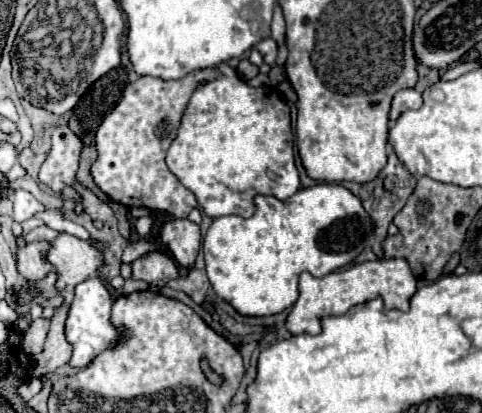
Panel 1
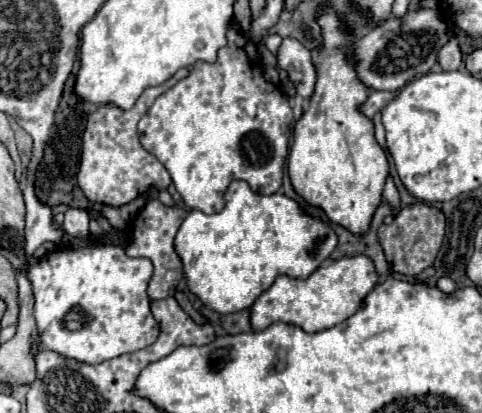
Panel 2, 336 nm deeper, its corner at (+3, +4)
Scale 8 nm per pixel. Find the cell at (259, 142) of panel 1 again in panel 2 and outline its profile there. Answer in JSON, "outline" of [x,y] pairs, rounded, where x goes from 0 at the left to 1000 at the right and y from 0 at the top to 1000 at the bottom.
{"outline":[[[490,68],[473,77],[473,107],[456,116],[444,155],[407,150],[394,179],[324,237],[311,266],[286,295],[290,349],[320,373],[353,416],[365,460],[382,494],[423,518],[444,518],[465,504],[465,465],[481,436],[506,431],[531,470],[568,470],[585,450],[589,392],[598,378],[606,262],[577,208],[544,184],[544,150],[531,107]]]}

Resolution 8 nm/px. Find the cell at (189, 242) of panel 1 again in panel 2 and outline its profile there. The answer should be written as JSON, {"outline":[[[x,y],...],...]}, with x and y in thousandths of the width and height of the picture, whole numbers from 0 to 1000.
{"outline":[[[311,484],[286,518],[286,528],[274,538],[278,567],[274,567],[274,586],[270,596],[261,596],[261,615],[274,625],[307,625],[320,644],[320,663],[315,678],[307,688],[307,717],[315,726],[328,722],[344,722],[357,717],[382,654],[378,654],[378,625],[369,620],[365,600],[361,600],[361,576],[365,562],[378,542],[378,533],[386,528],[386,508],[382,504],[349,504],[340,499],[332,484]]]}

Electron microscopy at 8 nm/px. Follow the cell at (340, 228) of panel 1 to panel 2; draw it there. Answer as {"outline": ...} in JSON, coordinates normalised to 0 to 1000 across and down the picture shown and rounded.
{"outline":[[[485,436],[469,470],[469,499],[461,513],[423,518],[415,508],[398,508],[378,538],[365,567],[365,610],[382,634],[382,668],[390,697],[419,726],[423,741],[456,755],[498,755],[519,746],[544,707],[552,707],[577,668],[602,673],[639,673],[701,591],[697,562],[660,523],[639,518],[614,484],[589,470],[531,470],[506,436]]]}

